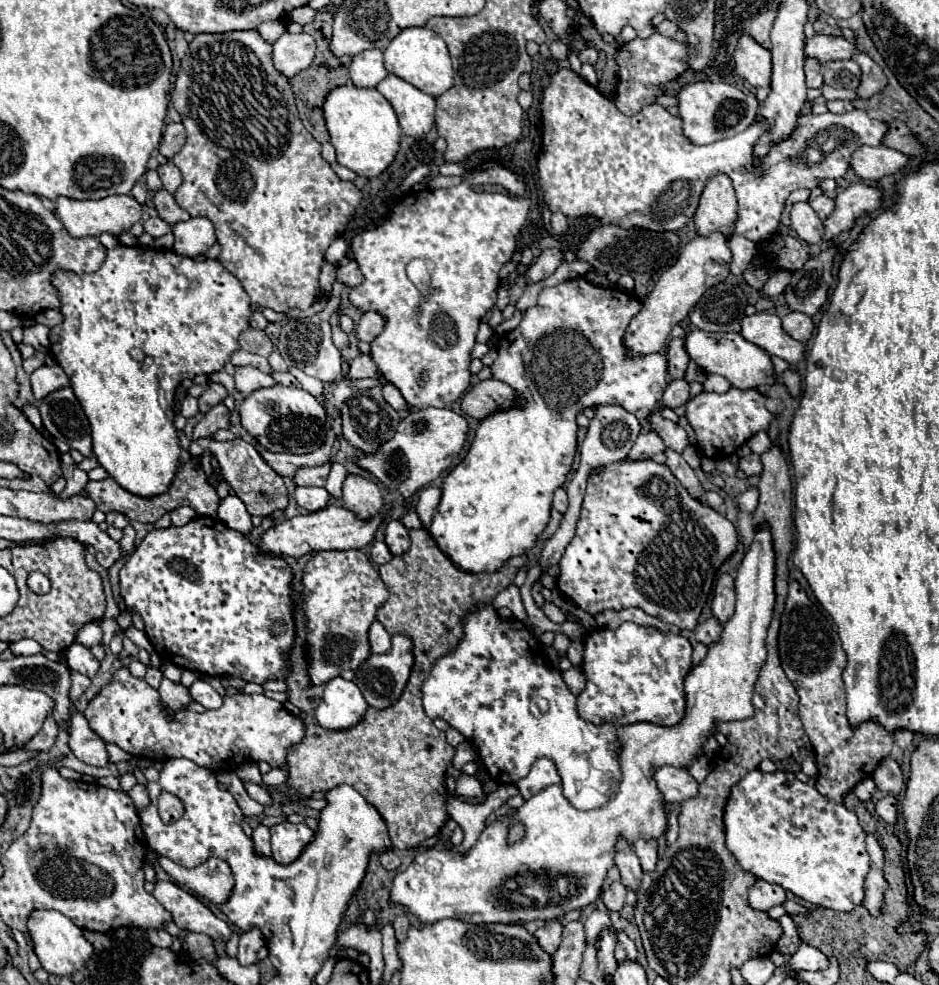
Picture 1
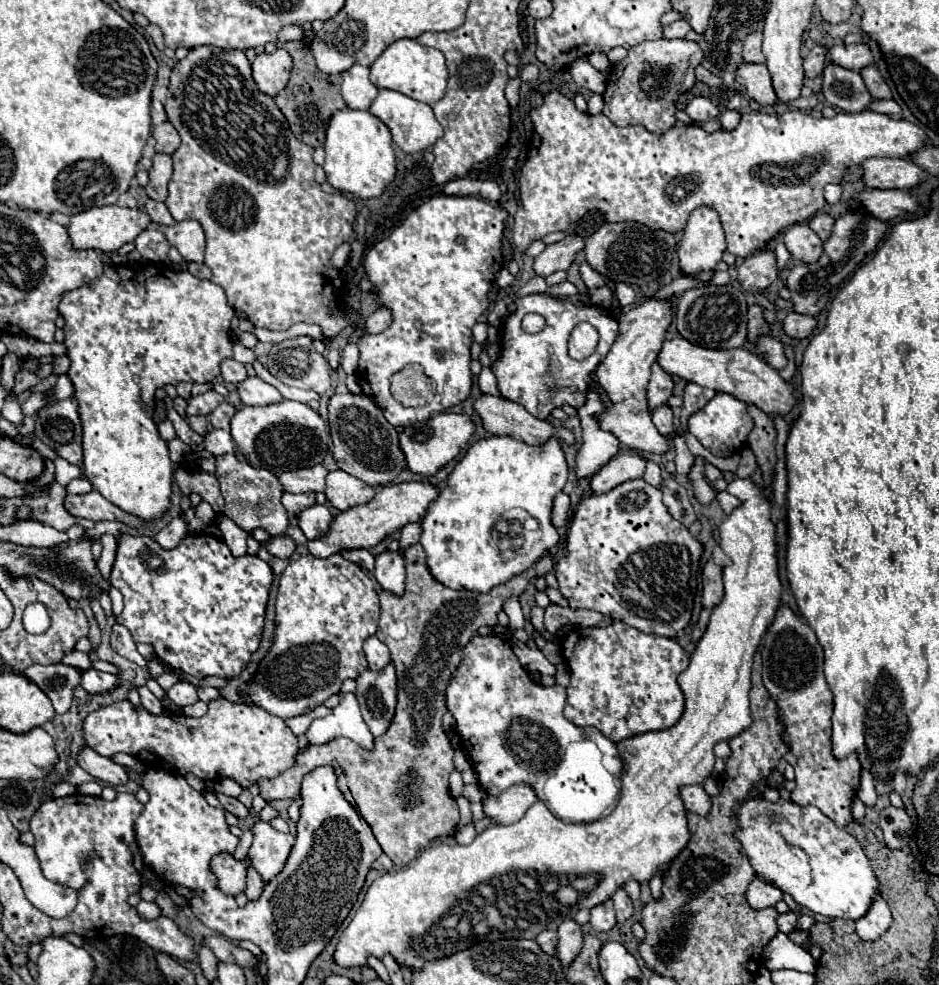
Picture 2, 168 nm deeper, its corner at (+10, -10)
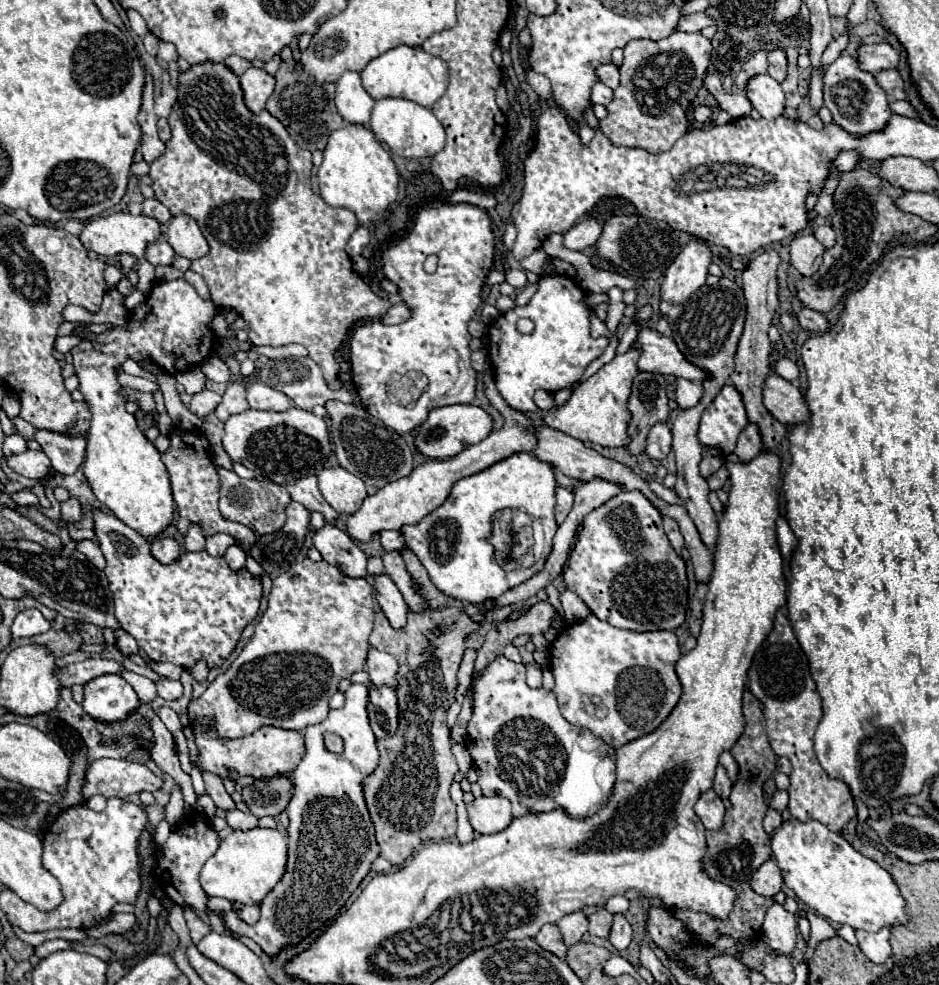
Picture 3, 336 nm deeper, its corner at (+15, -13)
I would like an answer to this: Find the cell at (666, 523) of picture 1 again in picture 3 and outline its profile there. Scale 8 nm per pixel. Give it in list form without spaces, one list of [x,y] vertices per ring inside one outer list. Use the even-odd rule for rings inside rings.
[[[622,491],[582,519],[562,577],[566,589],[574,591],[588,605],[592,615],[618,629],[636,633],[676,631],[684,623],[688,603],[686,563],[664,535],[660,511],[640,491]]]

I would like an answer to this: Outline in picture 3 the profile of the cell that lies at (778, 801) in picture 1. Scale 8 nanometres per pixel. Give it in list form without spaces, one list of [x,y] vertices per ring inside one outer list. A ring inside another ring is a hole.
[[[790,817],[790,821],[784,821],[774,829],[774,835],[770,835],[770,849],[782,871],[784,885],[818,915],[872,933],[884,925],[906,923],[904,899],[890,873],[858,853],[840,833],[830,831],[820,821],[798,821]]]

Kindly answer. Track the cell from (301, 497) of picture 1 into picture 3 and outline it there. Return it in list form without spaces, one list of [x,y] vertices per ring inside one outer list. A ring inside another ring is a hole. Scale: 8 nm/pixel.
[[[324,523],[322,529],[312,533],[312,543],[322,559],[336,565],[348,577],[366,577],[366,553],[336,525]]]

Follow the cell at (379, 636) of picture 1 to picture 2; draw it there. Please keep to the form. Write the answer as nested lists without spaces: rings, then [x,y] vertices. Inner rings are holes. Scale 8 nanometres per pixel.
[[[371,636],[369,640],[365,640],[363,646],[365,654],[367,654],[367,662],[369,662],[369,670],[381,670],[385,668],[385,664],[391,662],[391,654],[389,648],[375,636]]]

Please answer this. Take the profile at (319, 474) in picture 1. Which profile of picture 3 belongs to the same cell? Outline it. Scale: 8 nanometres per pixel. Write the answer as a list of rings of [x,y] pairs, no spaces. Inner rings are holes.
[[[290,501],[286,507],[286,525],[272,533],[262,535],[250,549],[250,555],[262,565],[264,571],[274,571],[280,567],[288,567],[296,561],[304,535],[310,525],[310,511],[296,501]]]

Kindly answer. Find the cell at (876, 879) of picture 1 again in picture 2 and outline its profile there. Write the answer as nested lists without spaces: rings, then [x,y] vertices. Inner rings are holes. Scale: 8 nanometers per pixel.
[[[877,896],[871,910],[855,922],[855,932],[861,940],[877,940],[891,926],[891,922],[893,918],[887,902],[881,896]]]

